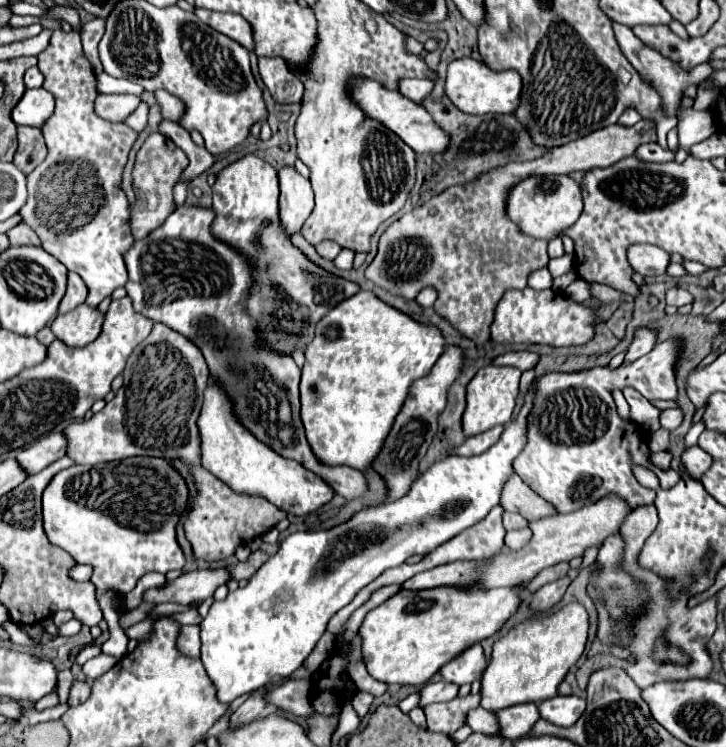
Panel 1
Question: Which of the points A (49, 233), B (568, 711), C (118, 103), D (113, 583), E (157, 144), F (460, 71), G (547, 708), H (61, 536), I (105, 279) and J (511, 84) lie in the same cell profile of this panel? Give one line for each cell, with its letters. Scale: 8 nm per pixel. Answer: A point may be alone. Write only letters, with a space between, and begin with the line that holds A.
A I
B G
C
D H
E
F J

